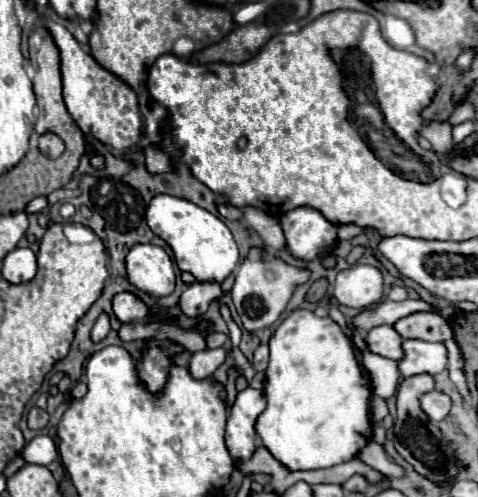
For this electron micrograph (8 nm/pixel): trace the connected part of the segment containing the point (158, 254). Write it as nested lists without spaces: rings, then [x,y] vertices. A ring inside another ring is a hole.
[[[150,243],[134,245],[126,257],[126,267],[130,283],[140,291],[154,297],[166,297],[174,291],[176,271],[162,247]]]

